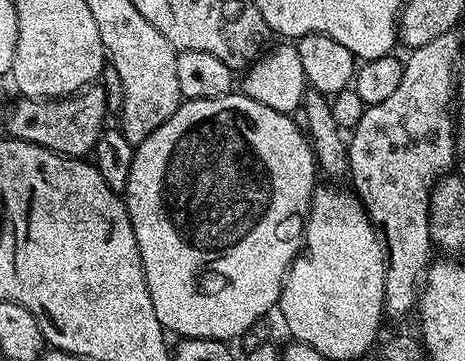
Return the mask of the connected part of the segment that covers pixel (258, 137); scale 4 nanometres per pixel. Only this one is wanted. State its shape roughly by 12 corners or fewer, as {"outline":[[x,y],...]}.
{"outline":[[182,100],[123,194],[151,307],[232,342],[319,170],[289,113]]}

